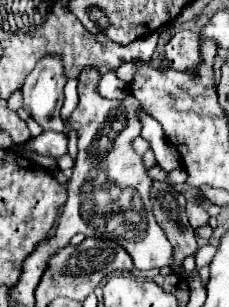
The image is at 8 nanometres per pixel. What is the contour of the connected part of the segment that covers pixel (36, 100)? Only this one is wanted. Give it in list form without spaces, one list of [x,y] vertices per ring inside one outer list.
[[[48,54],[38,60],[36,68],[28,74],[22,86],[24,108],[44,130],[64,132],[64,122],[60,118],[64,84],[66,76],[62,58],[56,54]]]

